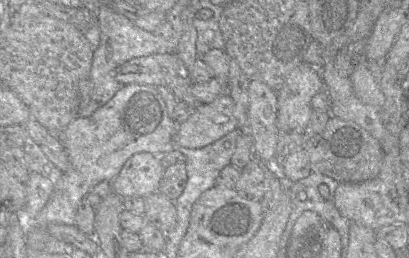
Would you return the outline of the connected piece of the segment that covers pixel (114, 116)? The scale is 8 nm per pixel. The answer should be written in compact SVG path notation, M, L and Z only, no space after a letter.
M136 83L123 85L106 104L98 108L91 116L77 116L64 128L59 137L69 158L69 169L62 173L61 178L54 185L53 194L39 215L28 223L28 230L46 230L51 224L74 226L77 208L81 200L99 182L112 182L131 156L140 152L162 156L174 149L173 143L177 125L168 115L165 101L155 86Z

